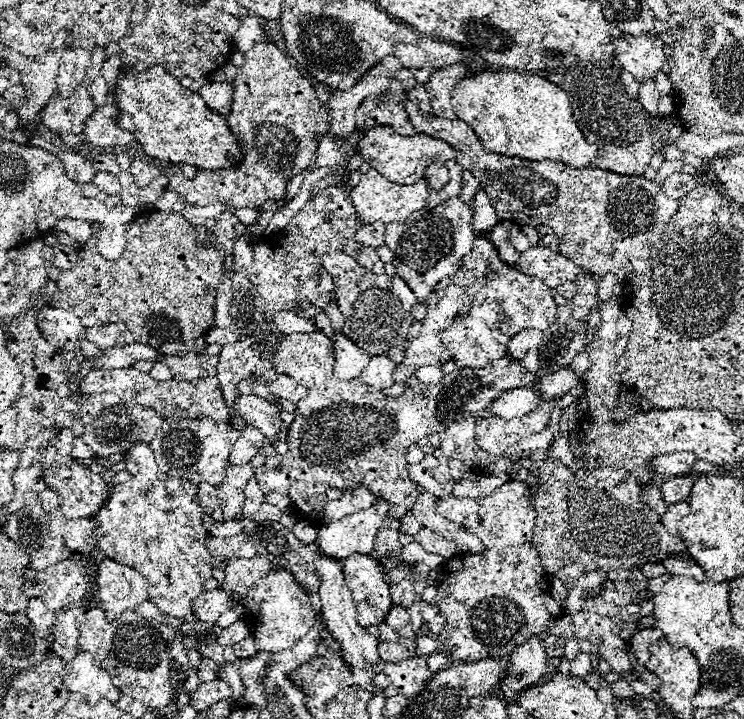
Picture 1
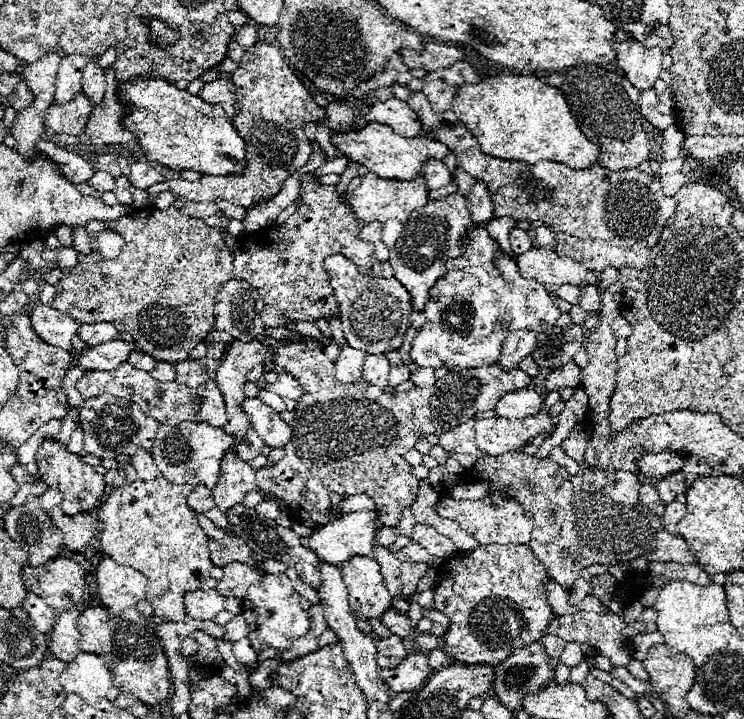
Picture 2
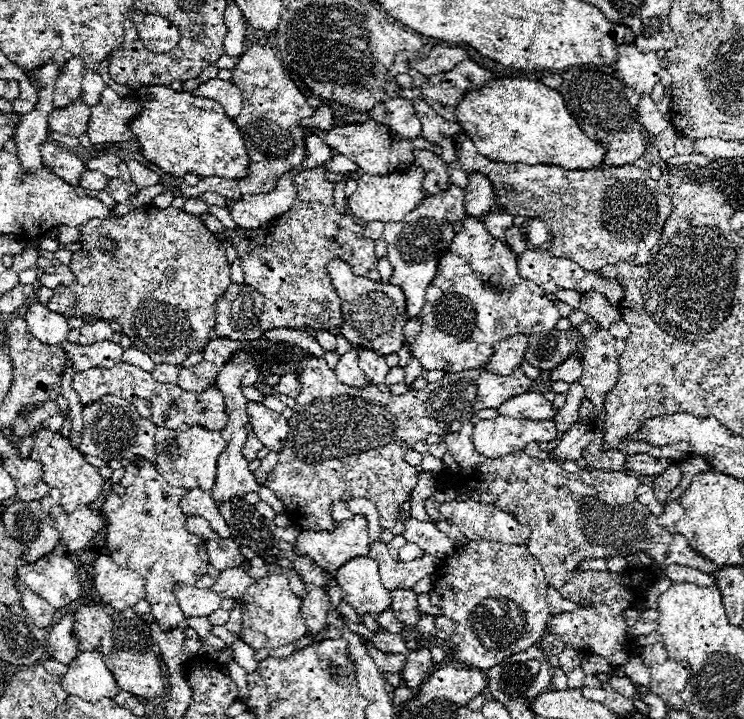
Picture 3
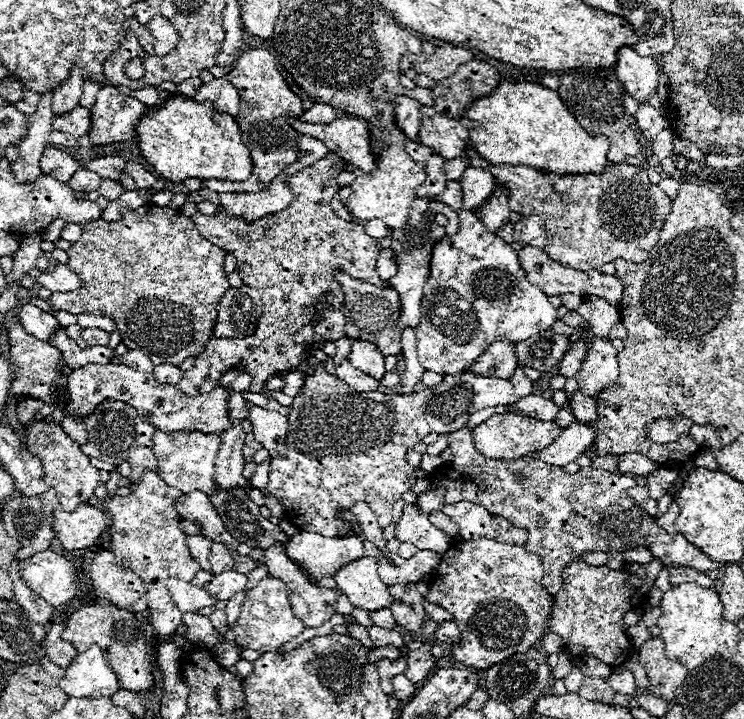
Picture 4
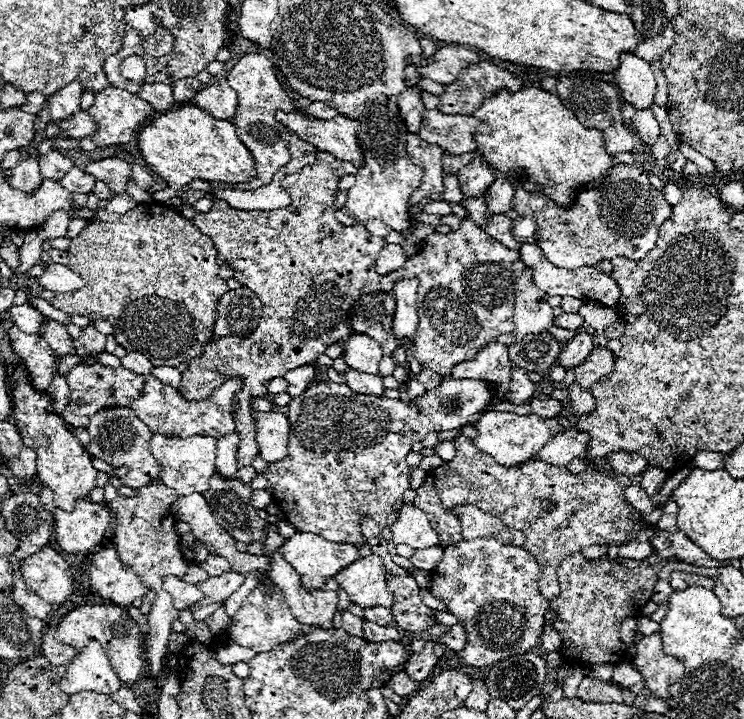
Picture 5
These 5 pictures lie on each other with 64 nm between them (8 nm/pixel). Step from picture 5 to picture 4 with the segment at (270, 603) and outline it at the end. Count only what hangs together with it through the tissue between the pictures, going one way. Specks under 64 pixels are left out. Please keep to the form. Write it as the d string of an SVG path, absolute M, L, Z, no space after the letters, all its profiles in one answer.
M268 576L268 578L260 580L252 590L246 592L246 600L240 610L240 616L230 626L230 630L236 634L236 644L250 648L250 650L258 650L258 652L274 652L282 644L294 640L298 634L302 634L304 624L294 616L284 584L278 578Z

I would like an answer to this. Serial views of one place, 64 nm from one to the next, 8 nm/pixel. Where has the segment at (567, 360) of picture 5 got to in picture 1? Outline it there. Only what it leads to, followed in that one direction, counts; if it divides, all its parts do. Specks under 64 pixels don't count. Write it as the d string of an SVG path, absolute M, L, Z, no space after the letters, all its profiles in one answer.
M560 368L542 378L540 392L542 392L544 400L548 400L552 396L562 396L564 392L570 392L576 386L578 386L576 374L570 368Z

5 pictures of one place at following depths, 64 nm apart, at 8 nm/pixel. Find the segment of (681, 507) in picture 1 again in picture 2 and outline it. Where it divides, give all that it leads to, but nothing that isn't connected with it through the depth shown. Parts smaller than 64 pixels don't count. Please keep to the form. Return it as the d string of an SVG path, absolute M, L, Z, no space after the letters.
M678 498L672 504L666 504L666 512L664 512L664 516L660 520L662 520L662 524L664 524L664 528L668 532L676 532L676 524L684 518L684 514L686 514L684 500Z

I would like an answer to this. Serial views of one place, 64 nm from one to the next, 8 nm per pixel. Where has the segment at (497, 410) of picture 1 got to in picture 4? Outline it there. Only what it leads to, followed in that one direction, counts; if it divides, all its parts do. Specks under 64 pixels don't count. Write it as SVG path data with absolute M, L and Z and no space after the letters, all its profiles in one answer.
M526 396L524 400L518 400L514 406L514 412L516 414L522 414L522 416L532 416L532 418L538 418L538 420L554 420L556 414L560 412L560 406L556 406L552 400L546 400L542 396Z

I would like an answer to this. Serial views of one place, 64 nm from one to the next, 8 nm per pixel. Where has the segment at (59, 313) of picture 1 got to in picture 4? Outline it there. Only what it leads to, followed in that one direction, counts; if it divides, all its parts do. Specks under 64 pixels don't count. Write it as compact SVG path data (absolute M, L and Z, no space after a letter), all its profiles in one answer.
M26 304L16 310L18 310L18 322L26 328L28 334L32 334L40 340L48 340L52 330L58 326L58 320L54 316L46 314L44 310L40 310L34 304Z

